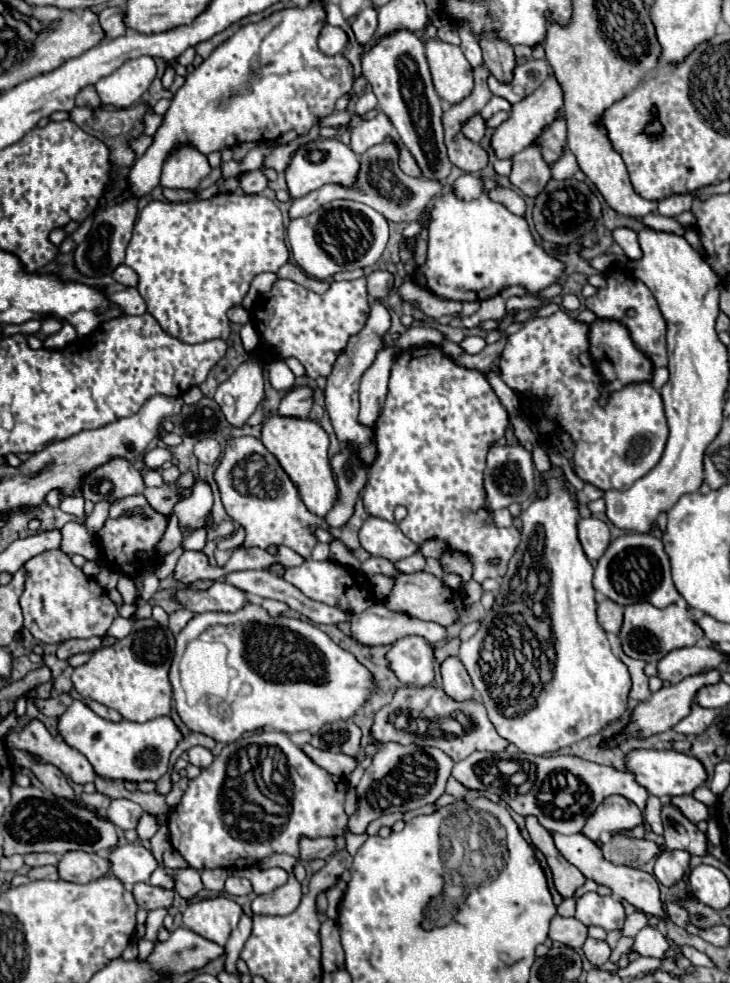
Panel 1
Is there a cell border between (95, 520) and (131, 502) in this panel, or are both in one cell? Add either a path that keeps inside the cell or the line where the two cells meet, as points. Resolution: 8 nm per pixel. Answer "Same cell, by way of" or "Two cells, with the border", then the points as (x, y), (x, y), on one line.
Two cells, with the border (109, 517), (110, 508), (113, 505), (115, 505), (115, 502)

